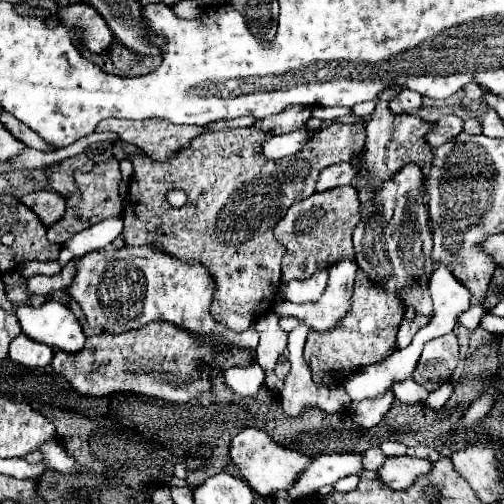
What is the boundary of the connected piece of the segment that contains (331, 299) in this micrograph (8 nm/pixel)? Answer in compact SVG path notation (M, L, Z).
M343 257L339 259L333 267L329 267L329 281L327 281L327 287L321 295L319 301L315 303L291 303L291 301L281 301L273 307L273 313L277 317L295 317L299 319L299 323L303 323L307 329L311 331L317 331L317 333L327 333L331 331L333 327L337 327L337 323L341 323L341 319L349 313L351 309L351 297L353 297L353 283L355 283L355 275L357 275L357 261L351 259L351 257Z

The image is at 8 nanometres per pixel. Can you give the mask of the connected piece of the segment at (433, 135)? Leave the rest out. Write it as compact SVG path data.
M447 115L435 123L435 129L427 135L427 139L429 139L431 147L439 147L439 145L455 139L461 131L463 131L463 119L455 117L455 115Z

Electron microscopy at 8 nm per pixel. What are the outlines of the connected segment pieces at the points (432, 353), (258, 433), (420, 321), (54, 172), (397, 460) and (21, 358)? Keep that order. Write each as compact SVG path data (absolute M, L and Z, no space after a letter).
M449 333L441 339L433 339L425 345L417 371L413 377L429 391L435 391L451 379L451 373L459 361L459 343L455 333Z
M243 429L239 435L233 437L231 441L231 459L233 463L239 467L243 479L249 483L251 489L255 489L259 495L271 495L275 491L289 491L293 487L293 483L301 477L301 473L305 473L311 465L311 457L299 453L299 451L291 451L285 447L279 447L275 441L271 441L271 437L267 437L265 431L261 429Z
M417 313L413 319L403 319L401 325L399 325L399 331L397 331L397 345L399 345L401 349L405 349L405 347L411 343L413 335L415 335L421 327L429 325L429 321L431 321L431 317L421 315L421 313Z
M85 153L65 159L61 165L47 169L47 177L49 177L49 185L53 191L71 197L73 193L77 193L77 185L73 181L73 170L82 170L89 172L94 167L95 163L91 161Z
M403 455L403 457L387 457L385 465L379 469L379 477L393 489L407 489L417 481L419 475L427 475L431 471L433 463L429 459Z
M19 333L11 341L9 357L15 363L27 365L27 367L45 367L45 365L49 365L51 357L53 357L53 349L45 343L37 343L37 341L25 337L23 333Z

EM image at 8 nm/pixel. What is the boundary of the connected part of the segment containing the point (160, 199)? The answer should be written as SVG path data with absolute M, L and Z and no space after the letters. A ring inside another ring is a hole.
M335 121L329 127L315 131L299 153L283 159L267 159L263 155L261 145L271 137L271 133L255 127L223 129L193 139L193 143L185 151L181 151L181 155L169 159L169 163L153 163L153 159L143 153L131 153L127 157L133 163L133 177L129 181L129 193L125 197L125 227L121 239L127 247L151 245L153 249L165 251L167 255L177 257L185 263L201 263L215 283L215 295L211 303L213 319L237 333L249 329L253 321L259 315L265 315L277 301L281 285L281 259L285 247L273 237L273 227L281 221L281 217L285 217L285 211L295 201L301 201L315 193L317 175L325 167L341 161L353 161L361 153L367 133L363 125L345 125ZM173 189L181 189L187 195L187 203L181 209L173 209L165 197Z

